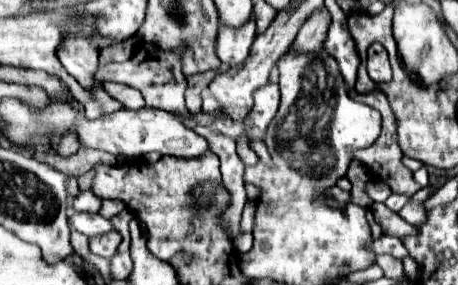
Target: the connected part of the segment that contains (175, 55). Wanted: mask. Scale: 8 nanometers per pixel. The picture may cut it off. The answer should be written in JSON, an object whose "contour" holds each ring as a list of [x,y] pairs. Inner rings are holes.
{"contour":[[[140,42],[136,46],[136,52],[132,58],[124,64],[108,64],[108,76],[114,82],[124,82],[132,88],[138,88],[142,96],[146,98],[146,106],[152,108],[164,108],[168,112],[182,110],[182,114],[188,112],[184,104],[184,92],[186,92],[186,76],[182,72],[182,54],[186,52],[186,46],[176,46],[172,50],[160,50],[158,46],[150,42]]]}

